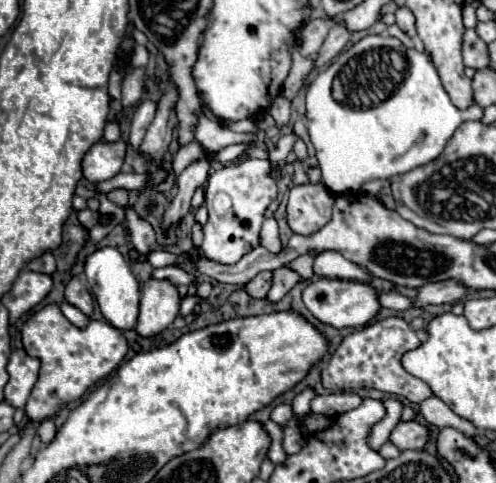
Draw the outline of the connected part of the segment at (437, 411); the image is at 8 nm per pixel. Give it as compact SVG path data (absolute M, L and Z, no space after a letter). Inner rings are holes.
M431 396L431 398L427 398L421 406L419 406L419 412L421 412L421 416L429 422L429 424L433 424L433 426L453 426L453 428L457 428L457 430L461 430L461 432L465 432L465 434L469 434L469 436L479 436L479 430L471 424L471 422L467 422L465 418L459 418L441 398L437 398L437 396Z

